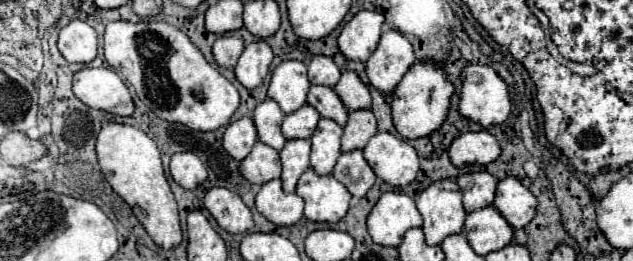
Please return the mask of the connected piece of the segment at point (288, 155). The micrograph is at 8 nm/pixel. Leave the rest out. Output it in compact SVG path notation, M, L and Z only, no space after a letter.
M290 139L280 151L282 189L294 191L300 175L310 167L310 139Z

